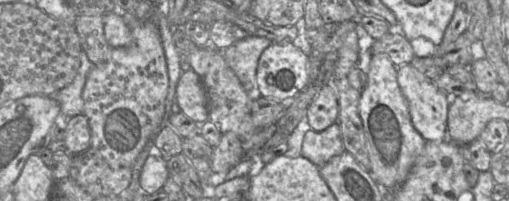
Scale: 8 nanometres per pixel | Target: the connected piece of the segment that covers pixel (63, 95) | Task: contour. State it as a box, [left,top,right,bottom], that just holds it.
[52,51,93,117]

